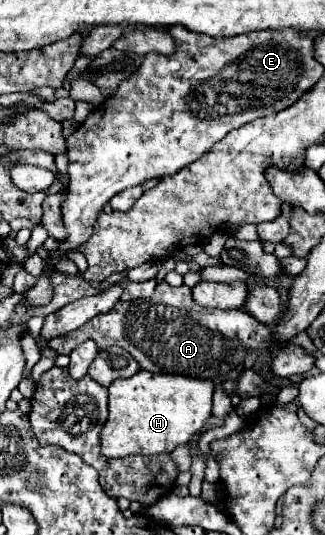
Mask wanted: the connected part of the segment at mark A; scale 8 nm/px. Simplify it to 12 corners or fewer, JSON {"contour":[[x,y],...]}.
{"contour":[[165,281],[49,347],[91,335],[145,371],[215,379],[269,349],[247,311],[205,309]]}

